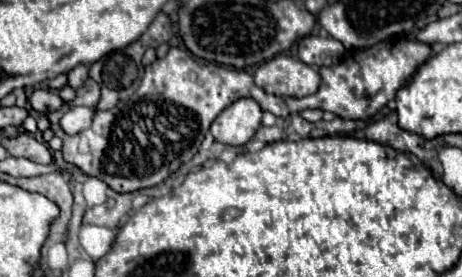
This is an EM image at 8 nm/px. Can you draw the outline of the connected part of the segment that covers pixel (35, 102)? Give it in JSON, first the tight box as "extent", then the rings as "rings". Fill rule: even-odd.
{"extent":[30,89,62,113],"rings":[[[36,89],[30,97],[30,105],[38,111],[38,113],[46,113],[46,111],[54,111],[62,107],[62,99],[58,97],[56,91],[52,89]]]}

